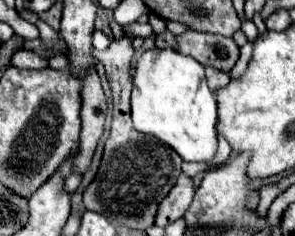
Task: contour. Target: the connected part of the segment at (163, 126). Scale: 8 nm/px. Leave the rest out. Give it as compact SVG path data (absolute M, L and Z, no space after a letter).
M151 49L139 57L133 85L131 113L137 131L167 143L183 161L213 161L217 153L217 99L207 87L201 63L173 49Z

